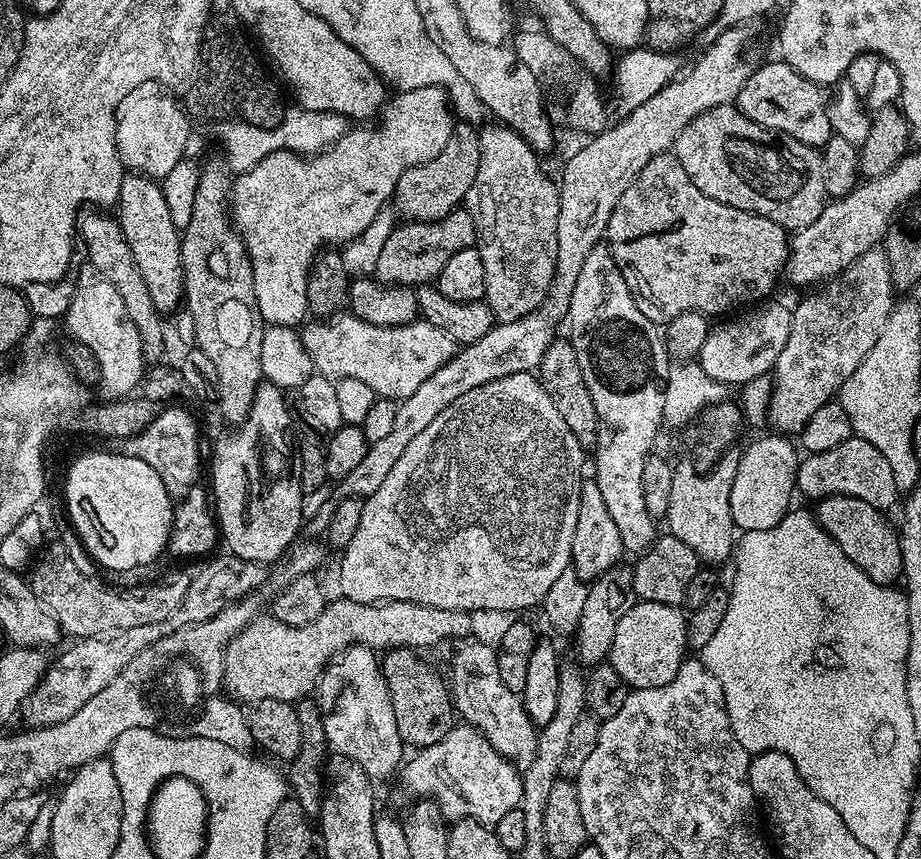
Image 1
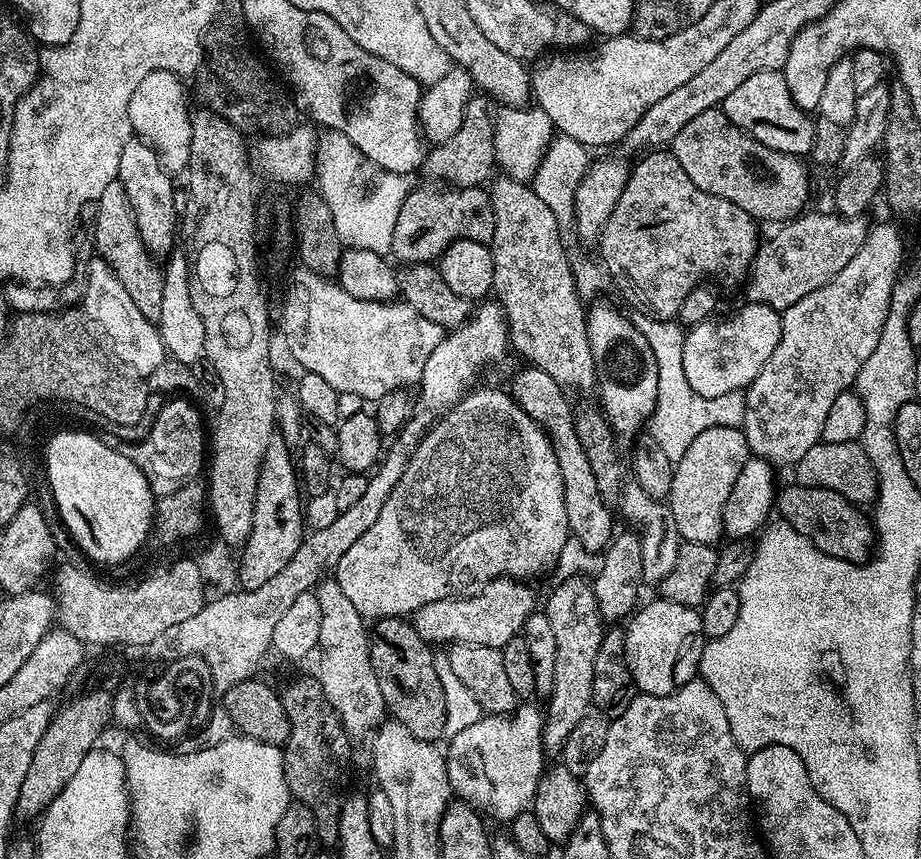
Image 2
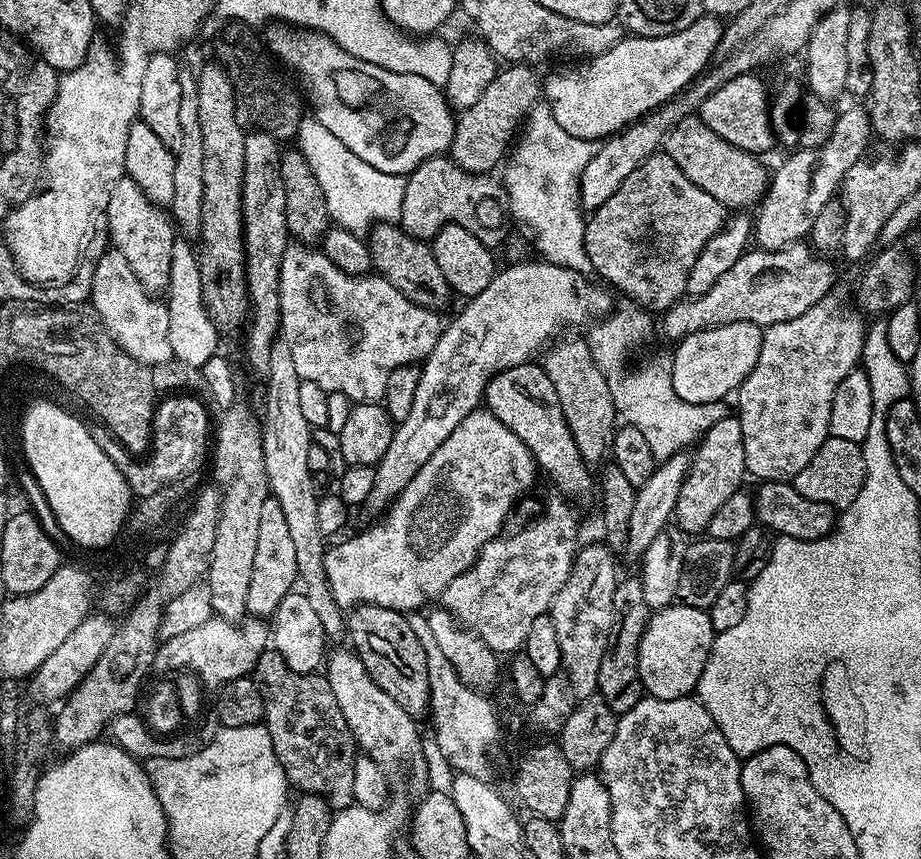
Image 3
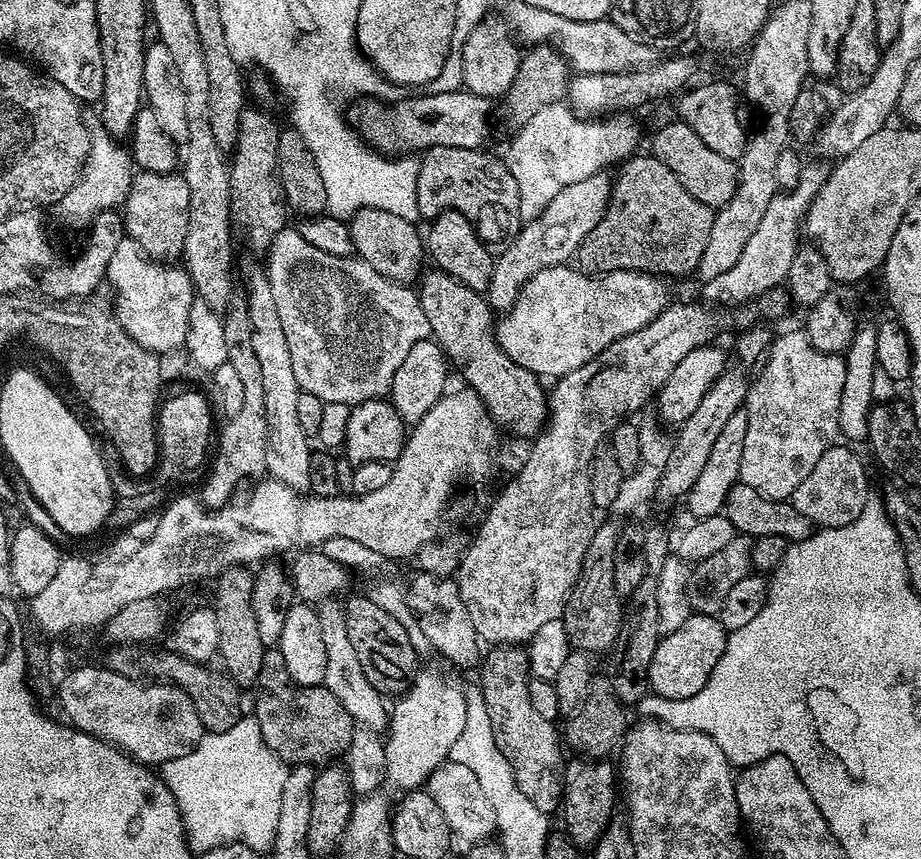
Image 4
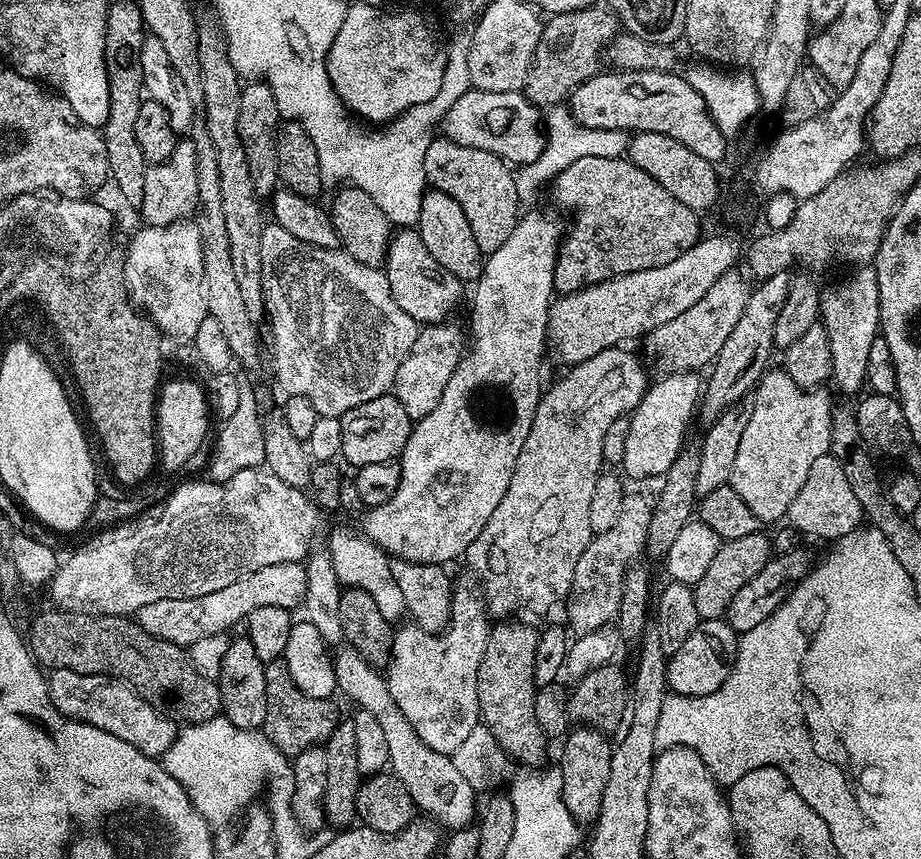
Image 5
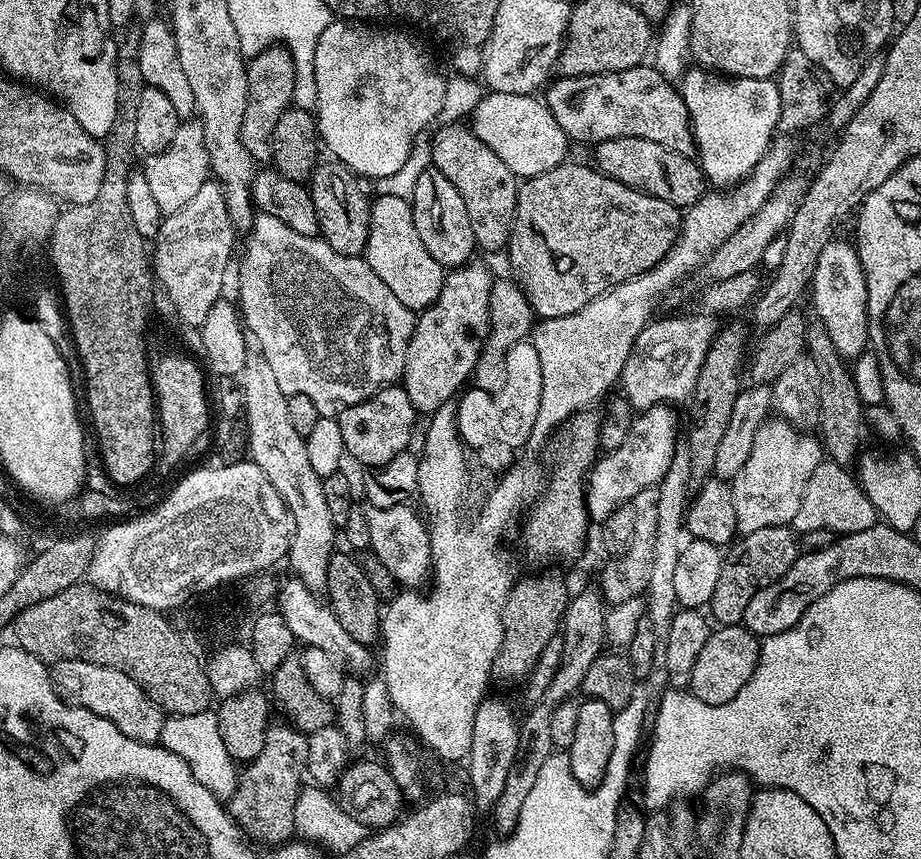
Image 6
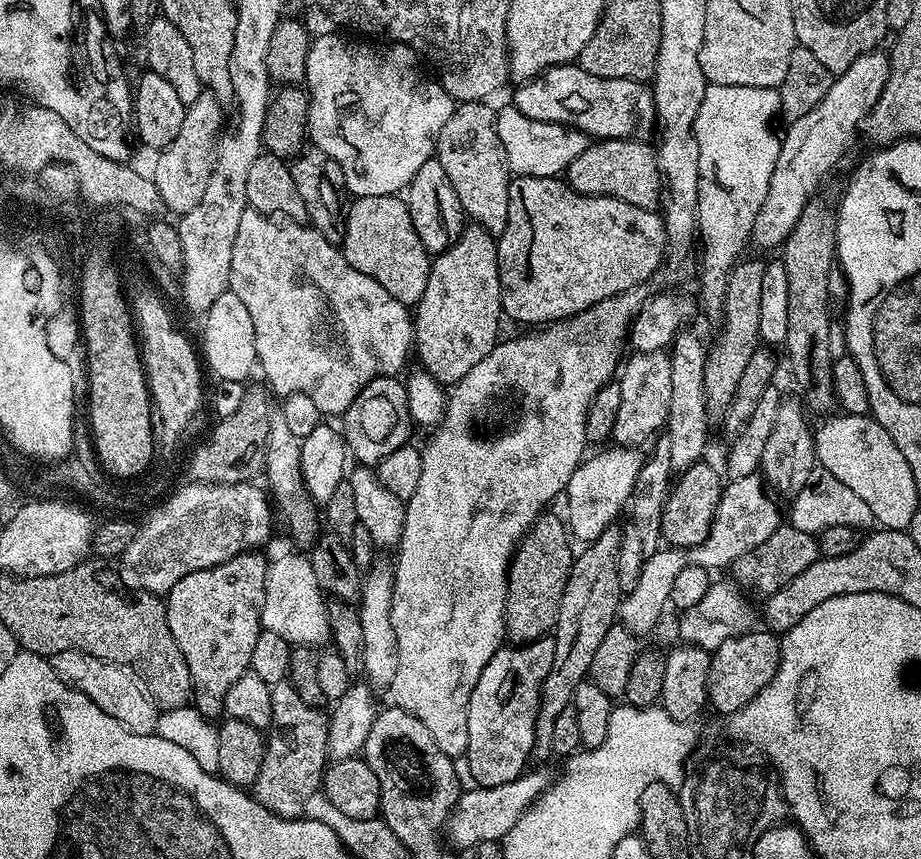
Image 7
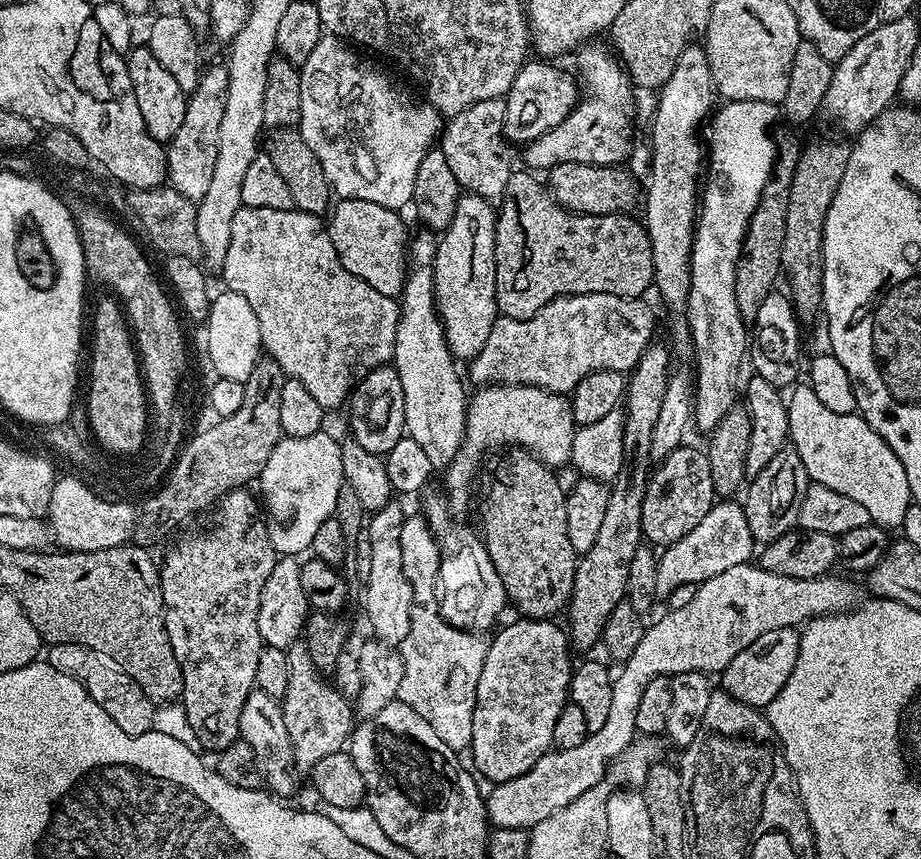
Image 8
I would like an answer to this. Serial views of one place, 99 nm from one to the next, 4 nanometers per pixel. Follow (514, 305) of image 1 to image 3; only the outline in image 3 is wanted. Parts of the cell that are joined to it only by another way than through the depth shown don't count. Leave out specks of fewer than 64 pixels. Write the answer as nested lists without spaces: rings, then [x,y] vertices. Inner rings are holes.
[[[563,340],[553,343],[543,353],[542,367],[550,382],[554,382],[554,390],[558,390],[558,402],[562,402],[562,414],[570,426],[578,454],[582,454],[589,469],[596,470],[612,460],[618,415],[607,386],[606,372],[595,365],[586,340]]]

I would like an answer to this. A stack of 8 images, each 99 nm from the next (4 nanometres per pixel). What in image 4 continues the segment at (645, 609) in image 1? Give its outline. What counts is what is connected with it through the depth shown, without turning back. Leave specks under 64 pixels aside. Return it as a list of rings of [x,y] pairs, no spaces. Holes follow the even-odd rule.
[[[694,614],[682,622],[678,630],[663,633],[654,650],[654,658],[650,658],[649,689],[663,700],[694,698],[694,694],[706,686],[714,666],[718,666],[718,658],[722,658],[722,650],[727,641],[728,633],[716,616]]]

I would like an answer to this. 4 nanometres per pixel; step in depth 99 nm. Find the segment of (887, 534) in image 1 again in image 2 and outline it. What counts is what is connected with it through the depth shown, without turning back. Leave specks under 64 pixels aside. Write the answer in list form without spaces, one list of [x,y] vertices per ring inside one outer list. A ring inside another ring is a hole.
[[[789,483],[789,488],[781,487],[774,501],[779,519],[790,525],[798,534],[805,536],[818,550],[839,560],[850,560],[853,564],[863,564],[874,556],[876,530],[871,519],[863,516],[861,509],[842,494],[825,488],[811,488],[805,484]]]

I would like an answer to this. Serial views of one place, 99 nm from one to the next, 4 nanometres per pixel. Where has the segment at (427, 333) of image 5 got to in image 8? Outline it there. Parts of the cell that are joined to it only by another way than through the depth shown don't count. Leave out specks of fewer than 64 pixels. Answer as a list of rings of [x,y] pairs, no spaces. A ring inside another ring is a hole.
[[[461,194],[456,199],[454,218],[450,218],[450,226],[444,229],[436,245],[436,257],[432,263],[432,281],[434,282],[434,294],[436,295],[436,312],[440,316],[440,324],[444,327],[444,337],[448,343],[448,349],[452,351],[453,357],[460,362],[463,362],[463,360],[464,362],[471,362],[482,350],[482,346],[486,346],[486,338],[490,338],[490,330],[494,326],[498,315],[496,307],[496,263],[494,262],[494,234],[496,233],[497,215],[497,209],[491,201],[478,198],[471,194]]]

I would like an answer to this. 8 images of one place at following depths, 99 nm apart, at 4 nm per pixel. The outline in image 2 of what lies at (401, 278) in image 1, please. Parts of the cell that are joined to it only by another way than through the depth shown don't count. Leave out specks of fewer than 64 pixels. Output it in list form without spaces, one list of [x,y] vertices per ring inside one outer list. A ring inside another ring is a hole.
[[[451,186],[413,187],[408,193],[402,210],[398,210],[398,222],[394,225],[394,242],[391,255],[397,256],[401,265],[426,264],[435,261],[456,240],[476,240],[491,245],[494,238],[494,210],[491,195],[483,187],[454,188]]]

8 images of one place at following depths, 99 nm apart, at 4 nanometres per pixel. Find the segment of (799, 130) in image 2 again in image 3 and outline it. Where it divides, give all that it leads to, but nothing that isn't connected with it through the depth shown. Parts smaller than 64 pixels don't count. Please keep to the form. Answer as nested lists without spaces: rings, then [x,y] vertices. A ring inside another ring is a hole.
[[[744,72],[740,76],[735,76],[729,80],[723,81],[705,98],[698,109],[698,115],[718,138],[726,138],[730,146],[738,146],[747,152],[765,154],[772,148],[772,139],[774,133],[772,130],[772,121],[770,119],[770,92],[764,89],[764,84],[759,80],[759,75],[752,72]]]

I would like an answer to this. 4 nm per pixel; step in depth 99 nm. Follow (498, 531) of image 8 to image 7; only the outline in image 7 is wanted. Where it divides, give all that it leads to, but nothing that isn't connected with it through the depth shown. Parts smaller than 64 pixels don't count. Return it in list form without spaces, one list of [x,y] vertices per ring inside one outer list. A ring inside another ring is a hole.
[[[541,514],[520,540],[508,567],[508,593],[504,603],[504,630],[513,645],[529,644],[549,635],[555,629],[562,590],[566,590],[572,569],[573,541],[565,521]]]

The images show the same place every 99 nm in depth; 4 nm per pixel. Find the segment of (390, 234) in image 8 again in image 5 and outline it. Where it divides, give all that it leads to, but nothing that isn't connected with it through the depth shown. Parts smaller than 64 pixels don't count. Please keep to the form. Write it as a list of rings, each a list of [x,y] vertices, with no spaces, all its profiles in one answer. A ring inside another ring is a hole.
[[[408,226],[393,235],[388,247],[386,275],[390,282],[390,294],[410,318],[414,318],[421,326],[439,324],[460,304],[464,296],[465,285],[446,266],[441,266],[434,259],[434,254],[426,250],[426,242],[422,242],[419,231]]]

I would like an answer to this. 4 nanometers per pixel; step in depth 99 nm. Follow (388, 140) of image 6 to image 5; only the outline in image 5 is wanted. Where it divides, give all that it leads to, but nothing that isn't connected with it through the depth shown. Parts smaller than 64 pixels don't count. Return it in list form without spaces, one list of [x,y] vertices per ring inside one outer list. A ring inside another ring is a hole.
[[[372,2],[347,5],[342,18],[342,30],[334,34],[334,42],[328,51],[328,77],[333,90],[353,117],[361,121],[373,120],[376,123],[373,125],[380,126],[395,120],[407,108],[430,102],[434,94],[442,90],[440,68],[446,70],[446,63],[444,56],[440,56],[440,48],[432,44],[428,28],[424,28],[424,24],[416,20],[416,15],[392,14],[383,7],[372,12],[375,6],[376,4]]]

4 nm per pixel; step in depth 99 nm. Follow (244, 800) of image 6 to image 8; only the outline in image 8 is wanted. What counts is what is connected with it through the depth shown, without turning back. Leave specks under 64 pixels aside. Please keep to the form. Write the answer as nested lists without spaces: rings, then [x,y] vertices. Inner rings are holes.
[[[297,642],[286,649],[290,666],[290,682],[286,682],[286,694],[282,701],[286,718],[286,734],[292,743],[292,763],[300,774],[311,773],[314,762],[326,758],[326,754],[345,751],[354,727],[354,708],[335,683],[314,666],[307,643]]]

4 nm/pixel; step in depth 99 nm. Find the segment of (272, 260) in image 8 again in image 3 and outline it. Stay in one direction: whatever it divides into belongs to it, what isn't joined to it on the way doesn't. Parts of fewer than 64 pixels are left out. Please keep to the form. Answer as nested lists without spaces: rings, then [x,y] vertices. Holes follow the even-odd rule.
[[[292,242],[289,243],[286,254],[282,254],[282,270],[280,271],[280,331],[282,338],[286,342],[286,346],[290,346],[294,370],[298,370],[301,380],[318,382],[318,386],[322,386],[322,390],[326,390],[328,393],[341,392],[354,402],[383,401],[386,378],[390,378],[390,374],[394,370],[398,370],[398,366],[419,365],[430,354],[430,350],[434,350],[434,346],[438,346],[438,338],[442,331],[440,316],[439,311],[418,306],[414,302],[410,302],[410,298],[406,298],[406,294],[398,294],[398,290],[394,290],[394,286],[390,286],[390,282],[386,282],[378,274],[347,276],[345,272],[338,270],[338,266],[334,266],[334,262],[330,262],[330,258],[324,256],[323,251],[317,250],[315,247]]]

